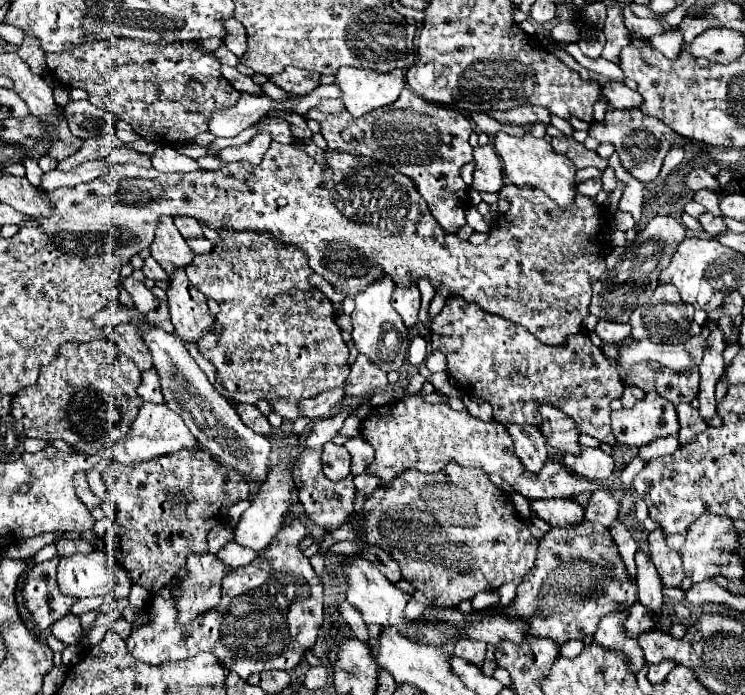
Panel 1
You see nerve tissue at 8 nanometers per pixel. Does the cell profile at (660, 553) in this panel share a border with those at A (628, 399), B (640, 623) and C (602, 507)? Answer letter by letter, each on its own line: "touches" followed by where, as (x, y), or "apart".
A: apart
B: apart
C: apart

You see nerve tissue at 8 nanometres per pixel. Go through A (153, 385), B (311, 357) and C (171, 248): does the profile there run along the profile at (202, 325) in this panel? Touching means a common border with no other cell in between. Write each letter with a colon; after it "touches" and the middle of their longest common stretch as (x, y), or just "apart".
A: apart
B: touches (197, 289)
C: touches (176, 268)

